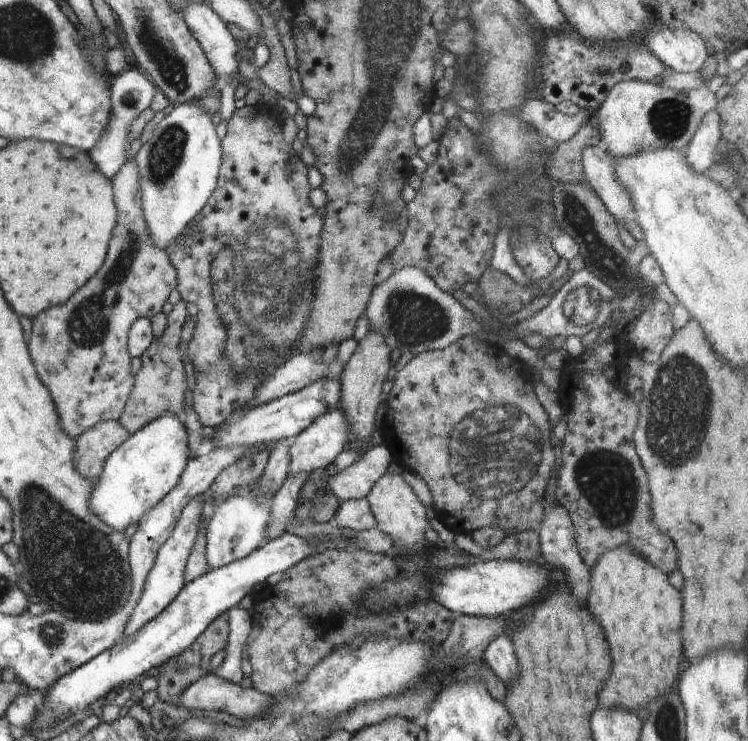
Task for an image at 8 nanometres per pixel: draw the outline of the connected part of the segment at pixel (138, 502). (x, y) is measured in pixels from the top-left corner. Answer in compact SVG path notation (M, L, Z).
M167 413L147 423L108 456L90 498L91 512L107 526L122 531L139 522L180 481L189 464L187 429L181 416Z

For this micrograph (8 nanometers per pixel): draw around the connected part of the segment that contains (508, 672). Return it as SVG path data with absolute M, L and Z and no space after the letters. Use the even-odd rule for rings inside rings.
M504 634L488 644L483 660L496 678L502 678L504 682L512 682L516 678L518 662L512 652L512 644Z

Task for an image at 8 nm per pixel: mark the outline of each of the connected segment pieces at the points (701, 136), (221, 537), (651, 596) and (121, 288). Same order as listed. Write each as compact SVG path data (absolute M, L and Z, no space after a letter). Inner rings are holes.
M716 110L708 112L700 121L696 134L684 150L686 162L694 174L702 174L712 166L714 152L720 142L722 131L720 128L720 115Z
M252 493L235 495L214 506L206 532L206 553L209 570L218 569L239 559L247 558L267 540L267 529L271 522L273 496L255 497Z
M622 545L621 547L614 548L613 550L604 552L595 564L589 568L590 576L590 594L588 594L588 606L592 610L592 614L600 620L604 632L606 632L606 640L610 644L610 654L612 654L612 674L610 678L606 680L604 688L598 692L598 700L600 700L600 708L622 708L622 710L628 710L628 712L637 712L639 707L648 708L648 704L652 704L658 696L662 696L664 692L668 692L668 688L674 684L674 680L678 678L678 670L680 670L680 662L682 667L684 666L684 650L682 650L682 636L680 636L680 626L682 626L682 594L668 582L668 576L655 568L650 562L643 559L643 556L635 553L629 545Z
M128 158L111 184L118 215L104 264L68 302L46 308L37 315L30 332L29 348L33 364L42 384L53 396L63 431L74 440L103 421L119 421L135 380L131 372L132 358L127 348L130 328L138 318L151 320L162 313L171 292L177 288L177 271L170 263L166 250L155 247L151 242L141 208L140 174L135 158Z

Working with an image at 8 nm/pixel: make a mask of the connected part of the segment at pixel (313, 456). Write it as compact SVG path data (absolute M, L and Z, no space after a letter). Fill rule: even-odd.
M340 408L329 409L292 440L289 475L301 472L310 474L315 469L325 470L349 446L352 438L346 414Z

